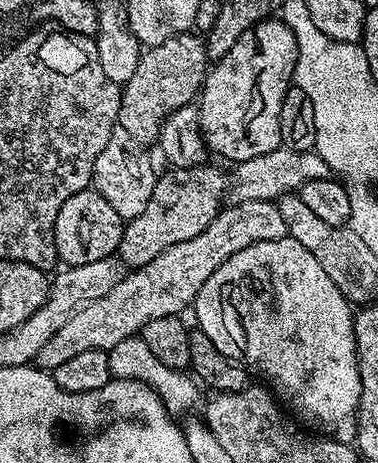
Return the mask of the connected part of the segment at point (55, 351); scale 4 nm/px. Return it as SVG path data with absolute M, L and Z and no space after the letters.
M249 200L223 207L203 232L188 238L188 242L176 242L176 246L168 246L160 258L123 275L117 286L104 294L104 298L88 302L88 306L72 314L63 329L52 334L46 345L40 346L37 367L52 370L83 350L109 350L116 346L116 342L139 335L150 320L182 314L185 308L187 311L193 305L204 282L216 275L221 264L228 263L233 256L240 255L253 244L274 244L277 240L285 241L287 236L284 214L280 214L275 201Z

